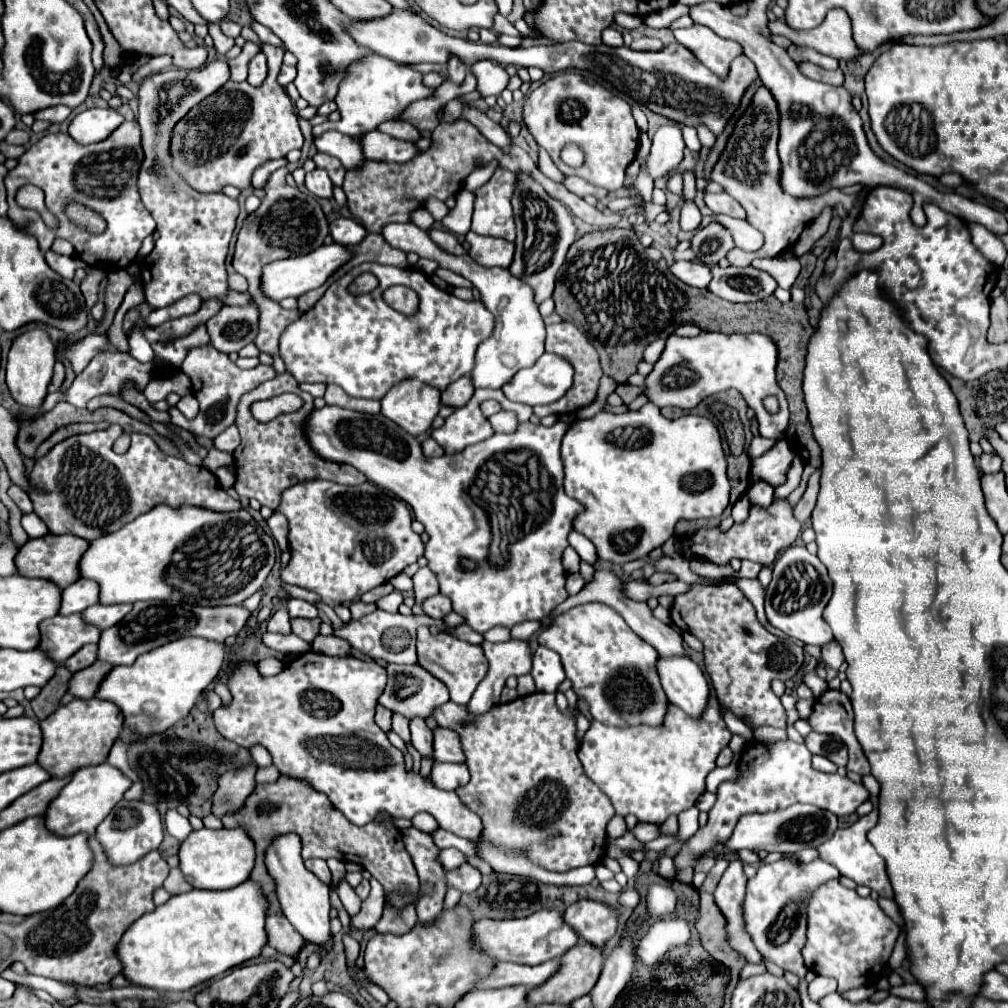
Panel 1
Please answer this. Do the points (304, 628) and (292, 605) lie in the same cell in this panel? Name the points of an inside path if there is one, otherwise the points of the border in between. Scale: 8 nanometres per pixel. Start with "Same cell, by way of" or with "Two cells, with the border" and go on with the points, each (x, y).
Two cells, with the border (290, 617), (315, 619), (321, 616)

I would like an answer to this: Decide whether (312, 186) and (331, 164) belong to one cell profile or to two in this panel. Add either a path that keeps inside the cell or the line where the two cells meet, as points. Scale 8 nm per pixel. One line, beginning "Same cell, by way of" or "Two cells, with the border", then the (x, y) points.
Two cells, with the border (316, 167), (323, 169), (324, 171), (327, 171), (327, 174), (329, 175), (329, 178), (331, 179), (331, 182), (333, 183), (334, 187)

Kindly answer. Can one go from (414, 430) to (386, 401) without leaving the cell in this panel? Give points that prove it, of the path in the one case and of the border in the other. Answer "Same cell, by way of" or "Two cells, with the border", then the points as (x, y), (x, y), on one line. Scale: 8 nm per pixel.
Same cell, by way of (398, 418)

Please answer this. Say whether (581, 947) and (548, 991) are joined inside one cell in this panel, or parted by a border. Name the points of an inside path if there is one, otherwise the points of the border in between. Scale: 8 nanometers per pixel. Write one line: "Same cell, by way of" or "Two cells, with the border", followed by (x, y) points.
Same cell, by way of (570, 971)

